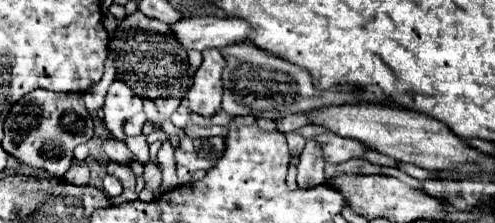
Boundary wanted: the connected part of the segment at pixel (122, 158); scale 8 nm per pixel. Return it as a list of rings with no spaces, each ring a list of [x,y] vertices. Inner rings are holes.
[[[108,136],[106,138],[106,144],[104,144],[104,152],[106,156],[112,160],[112,162],[118,162],[118,164],[126,164],[128,162],[128,156],[130,156],[130,150],[126,148],[124,142]]]

